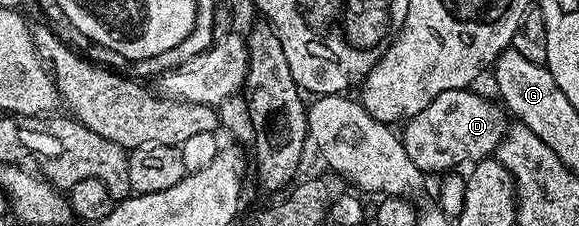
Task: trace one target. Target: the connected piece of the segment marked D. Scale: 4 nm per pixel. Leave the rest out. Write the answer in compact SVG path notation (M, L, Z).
M453 88L445 91L444 94L437 95L433 103L429 103L424 111L411 117L402 126L401 136L405 153L425 175L429 175L431 171L435 170L443 173L460 168L459 165L465 164L464 166L466 166L468 163L488 158L498 150L509 127L508 116L500 104L481 97L475 91L470 88Z

